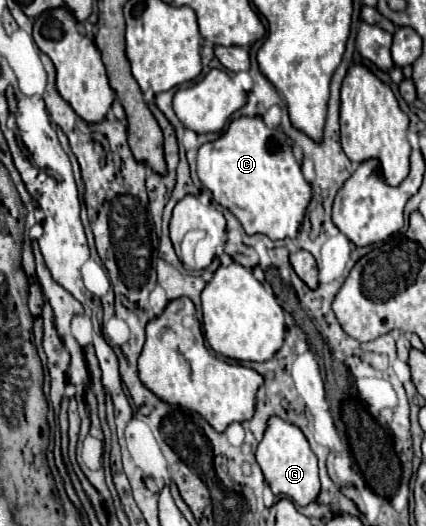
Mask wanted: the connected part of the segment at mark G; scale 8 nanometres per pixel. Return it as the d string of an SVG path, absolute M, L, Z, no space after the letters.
M279 417L269 419L269 427L265 431L263 441L257 447L257 463L271 487L271 491L279 497L291 499L295 505L309 505L319 495L319 473L317 473L317 459L309 449L309 443L303 431Z

